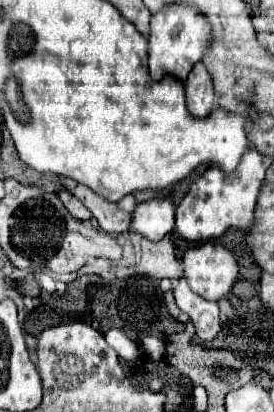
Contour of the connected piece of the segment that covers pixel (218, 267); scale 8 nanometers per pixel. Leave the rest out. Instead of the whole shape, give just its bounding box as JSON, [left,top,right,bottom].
[183,243,239,301]

